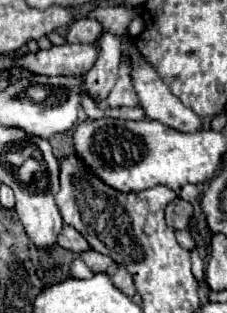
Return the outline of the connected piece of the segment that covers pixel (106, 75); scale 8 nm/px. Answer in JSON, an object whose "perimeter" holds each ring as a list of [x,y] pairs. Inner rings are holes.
{"perimeter":[[[104,32],[96,42],[98,58],[84,78],[84,88],[90,98],[102,100],[114,88],[118,78],[118,64],[122,58],[122,42],[124,38],[112,32]]]}

